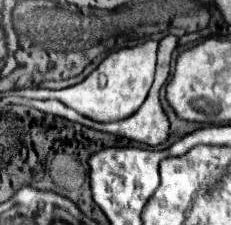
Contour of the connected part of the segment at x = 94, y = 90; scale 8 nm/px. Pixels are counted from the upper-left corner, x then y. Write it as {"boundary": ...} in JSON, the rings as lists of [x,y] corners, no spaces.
{"boundary":[[[144,41],[136,47],[120,49],[110,53],[82,83],[54,91],[54,89],[22,89],[18,95],[32,99],[58,99],[64,105],[80,111],[92,121],[118,121],[132,115],[148,95],[148,89],[154,81],[154,65],[156,65],[156,47],[158,41]]]}

